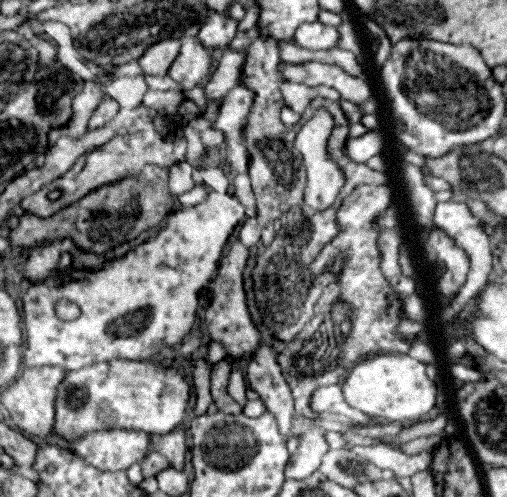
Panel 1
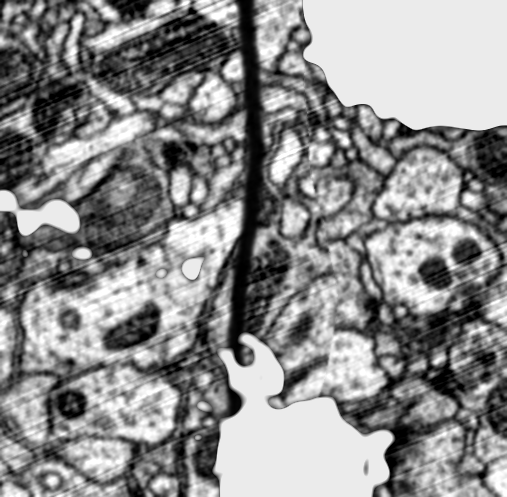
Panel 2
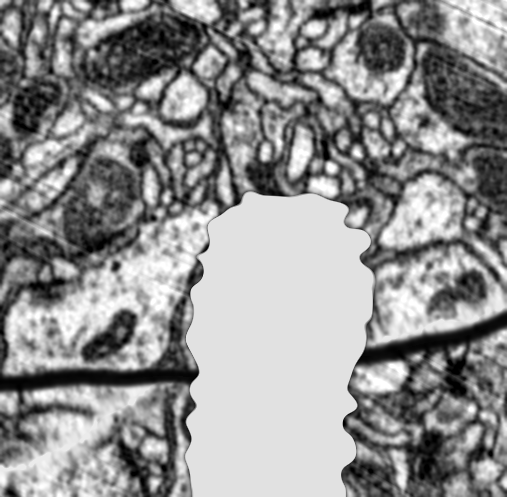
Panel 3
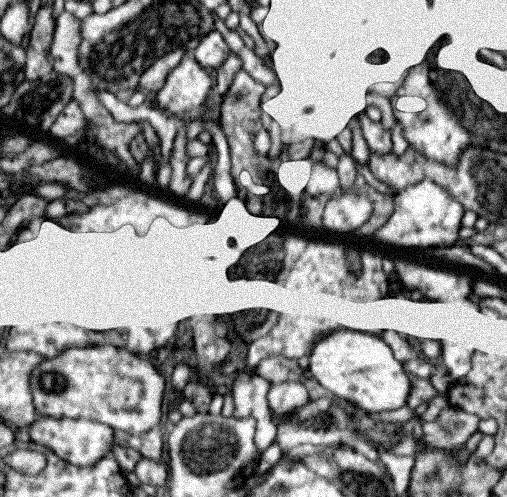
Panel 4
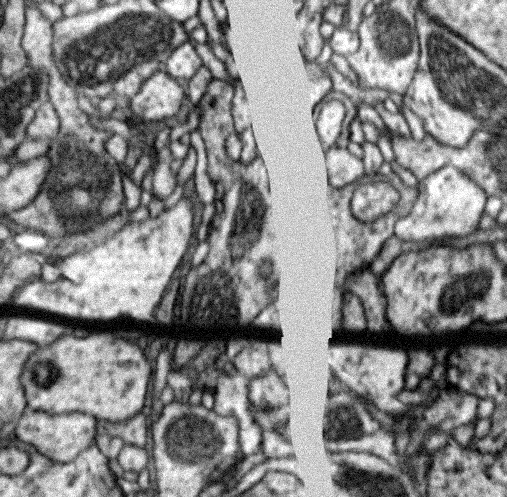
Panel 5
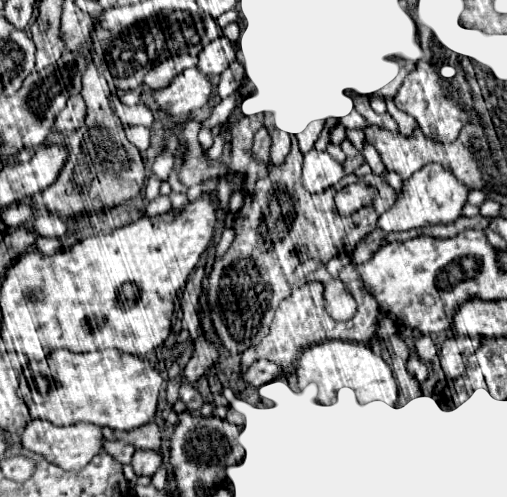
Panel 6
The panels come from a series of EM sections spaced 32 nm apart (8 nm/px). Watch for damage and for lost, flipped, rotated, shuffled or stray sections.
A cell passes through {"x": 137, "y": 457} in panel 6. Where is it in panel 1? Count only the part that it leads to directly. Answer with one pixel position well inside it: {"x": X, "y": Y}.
{"x": 173, "y": 482}

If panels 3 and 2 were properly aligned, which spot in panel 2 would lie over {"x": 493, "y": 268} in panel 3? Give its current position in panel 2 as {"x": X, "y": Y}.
{"x": 487, "y": 235}

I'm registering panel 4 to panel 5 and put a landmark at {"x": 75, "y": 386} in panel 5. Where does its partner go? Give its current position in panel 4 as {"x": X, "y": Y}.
{"x": 84, "y": 395}

